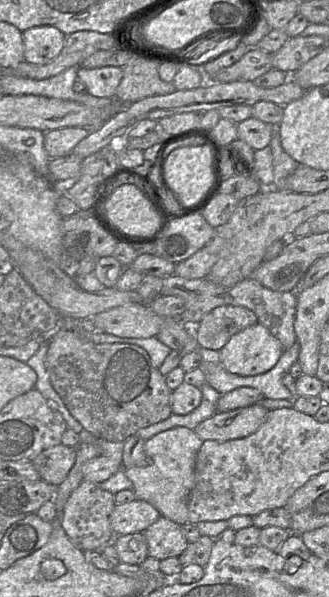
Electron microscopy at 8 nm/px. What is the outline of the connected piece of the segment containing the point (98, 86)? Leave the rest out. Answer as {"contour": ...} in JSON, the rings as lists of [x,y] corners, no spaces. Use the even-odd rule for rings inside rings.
{"contour":[[[79,67],[77,77],[87,86],[88,93],[100,98],[115,98],[115,92],[123,77],[121,67]]]}

